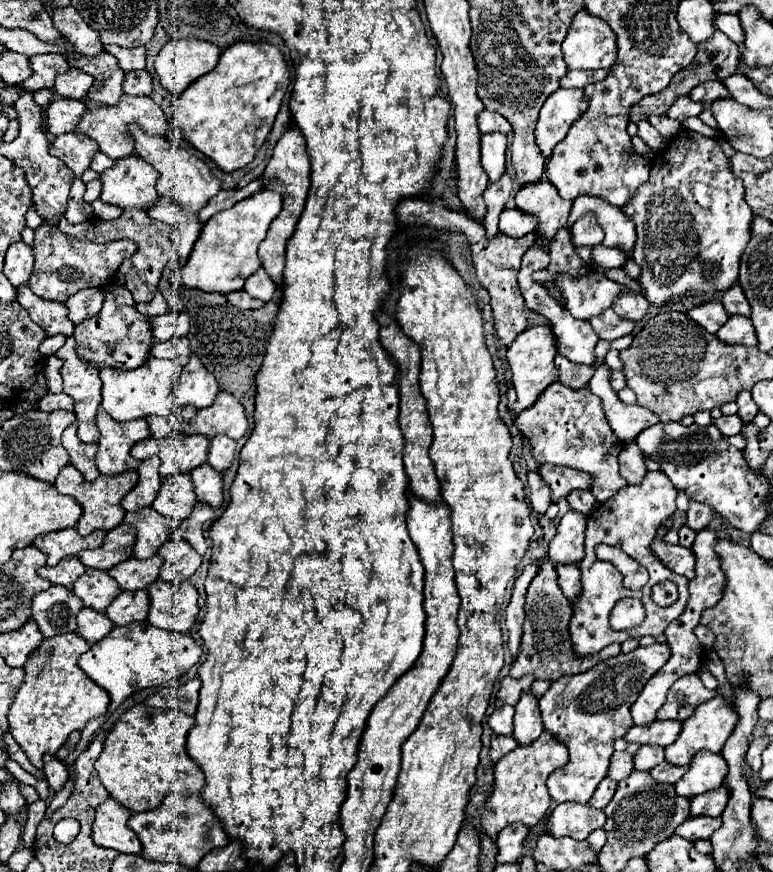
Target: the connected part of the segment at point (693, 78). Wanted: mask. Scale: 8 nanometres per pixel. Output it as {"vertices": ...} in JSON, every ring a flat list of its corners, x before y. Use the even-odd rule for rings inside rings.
{"vertices":[[714,32,714,36,710,40,706,40,704,44,698,44,698,62,694,60,688,68,684,68,684,72,678,72,672,82,668,84,666,90,658,92,658,94,650,94,650,96,644,96,644,100,640,100,638,104,632,106,632,112,630,112,630,120,638,122,638,120,644,120,650,114,666,114,668,108,684,94,690,94,692,88,696,88,698,84,706,82,706,80,724,80,732,74,738,74,738,64,740,64,740,48,728,40,728,36,724,36,722,32]]}

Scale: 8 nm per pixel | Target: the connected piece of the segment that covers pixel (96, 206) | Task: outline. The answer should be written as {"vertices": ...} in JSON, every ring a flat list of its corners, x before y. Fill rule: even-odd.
{"vertices":[[94,200,92,202,92,210,102,220,116,220,122,214,120,208,112,208,112,204,104,204,102,200]]}

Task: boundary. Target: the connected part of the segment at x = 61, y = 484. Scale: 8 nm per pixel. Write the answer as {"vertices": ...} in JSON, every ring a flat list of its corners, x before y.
{"vertices":[[68,464,68,466,64,466,64,468,60,470,60,474,58,474,54,486,56,486,56,490,58,490,60,494,70,494,70,496,76,498,76,502,82,506,82,518,78,520,76,530,78,530,80,536,88,536,88,534,94,532,94,530,106,530,106,532,108,532,108,530,116,528,116,526,122,522,126,510,122,508,120,502,122,502,122,498,126,496,126,492,130,492,130,490,136,486,136,482,138,482,136,470,122,472,122,474,118,474,118,476,98,476,98,480,86,482,86,480,82,478,82,474,80,474,72,464]]}

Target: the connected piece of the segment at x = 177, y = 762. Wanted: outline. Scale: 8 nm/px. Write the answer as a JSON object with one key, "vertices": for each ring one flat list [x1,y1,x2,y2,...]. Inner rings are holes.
{"vertices":[[146,704,132,706,108,732,104,750,94,764,102,786,132,812,158,808,168,792,178,792,182,796,200,794,204,788,204,774,184,748,186,734,192,726,194,718,184,712,156,710]]}

